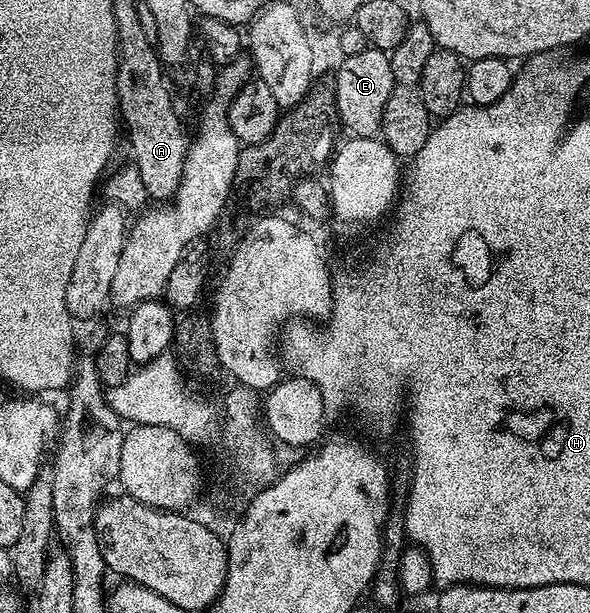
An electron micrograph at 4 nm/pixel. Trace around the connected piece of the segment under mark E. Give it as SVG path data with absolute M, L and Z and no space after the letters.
M369 47L358 55L342 57L339 62L334 73L334 86L341 128L356 137L374 137L382 124L388 95L392 95L390 58L383 50Z

